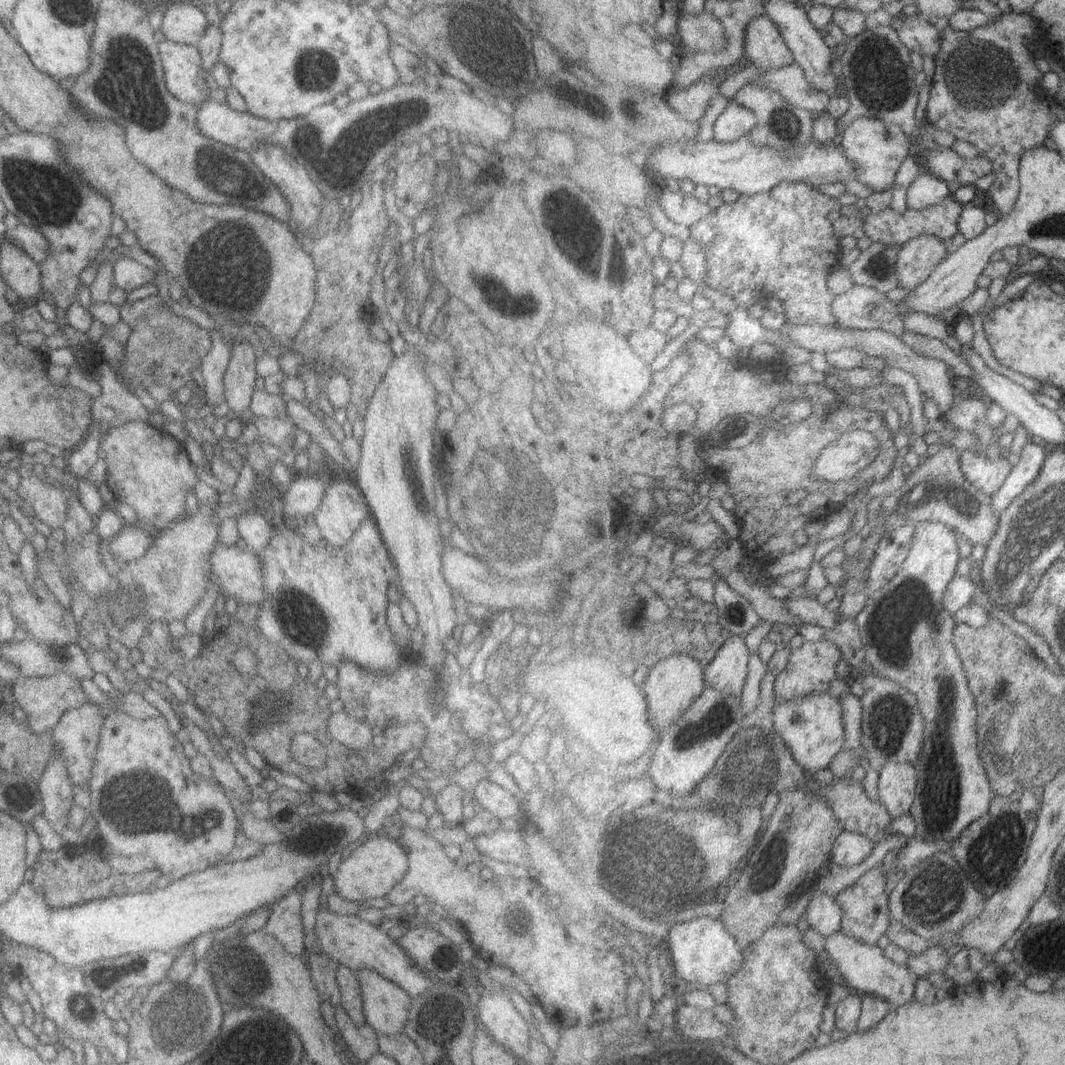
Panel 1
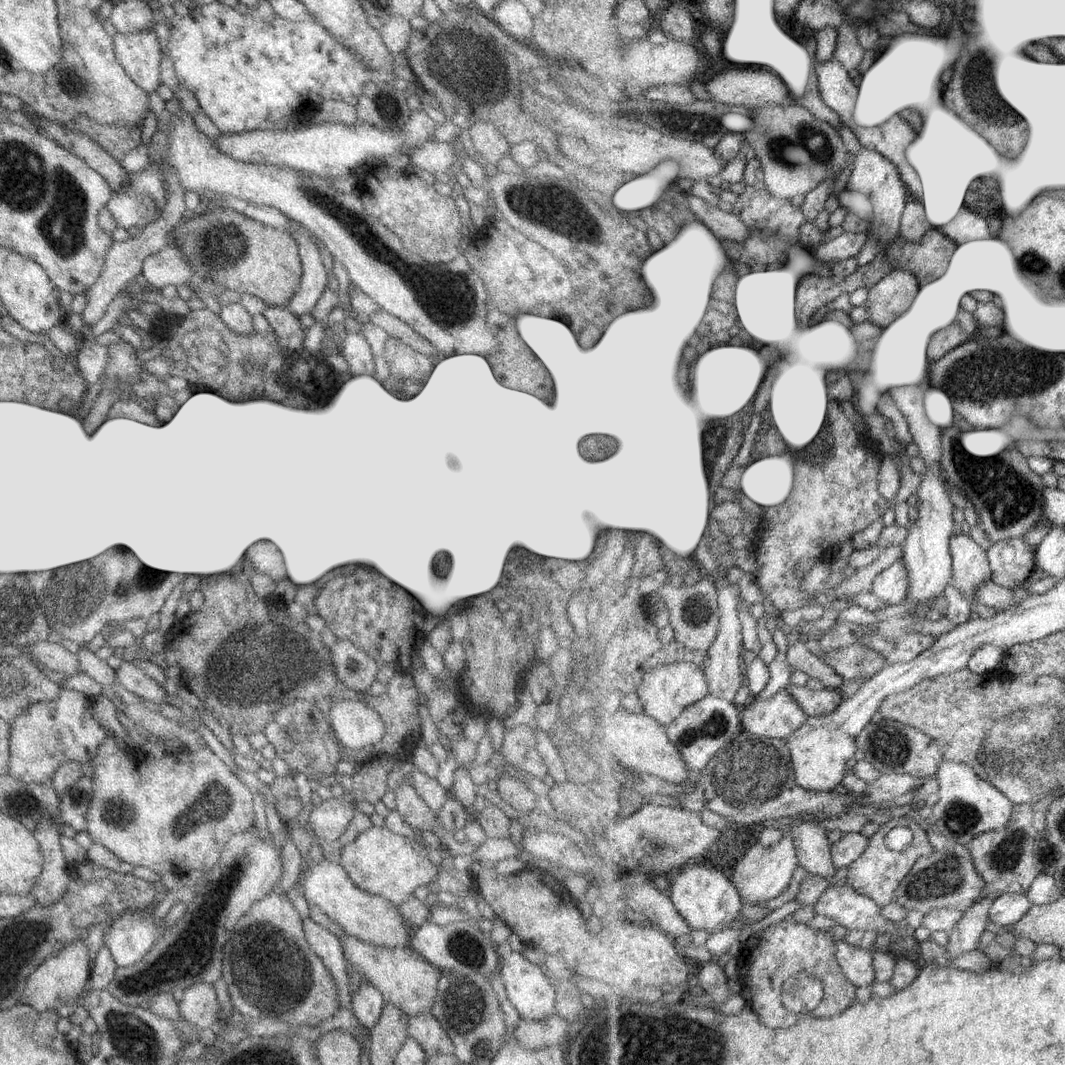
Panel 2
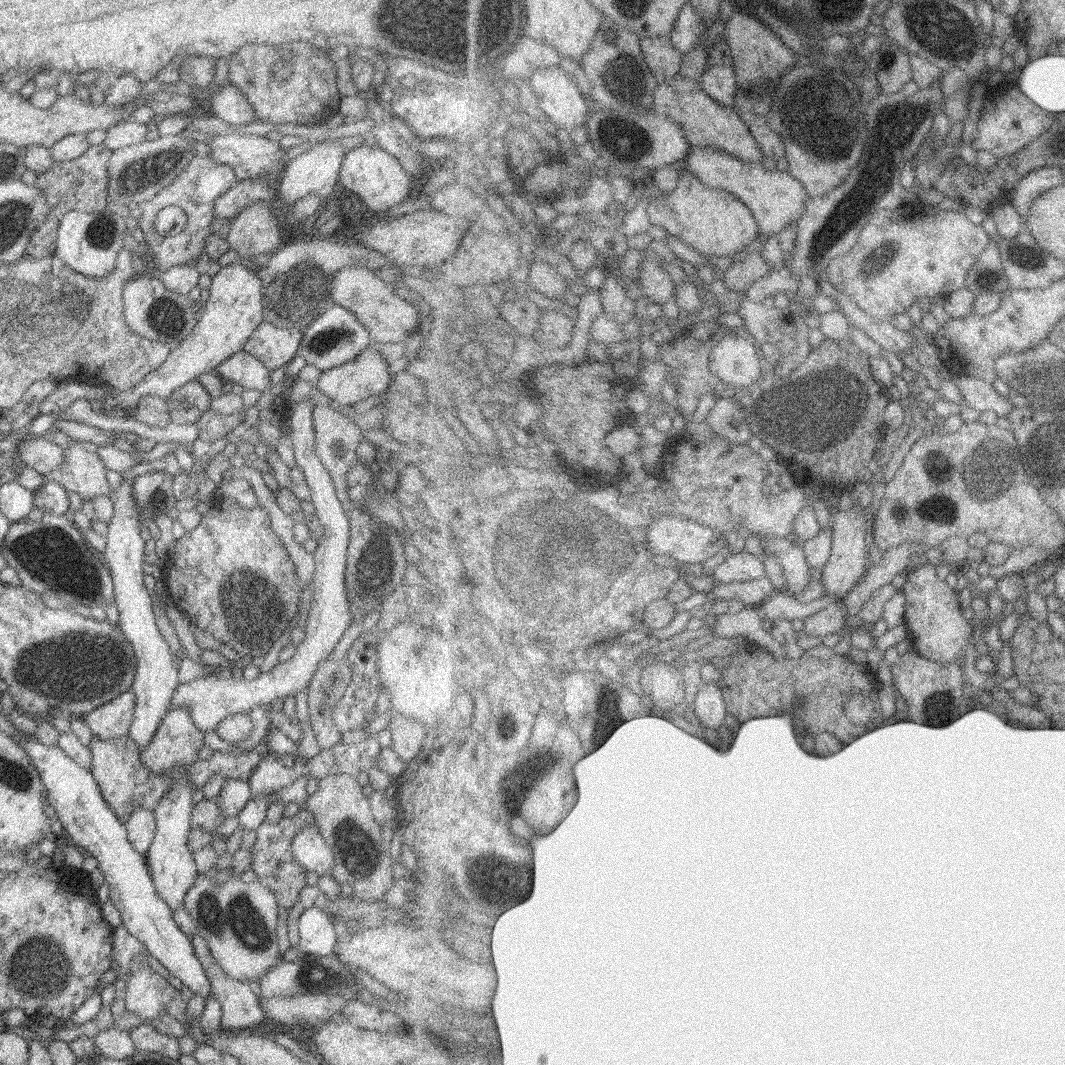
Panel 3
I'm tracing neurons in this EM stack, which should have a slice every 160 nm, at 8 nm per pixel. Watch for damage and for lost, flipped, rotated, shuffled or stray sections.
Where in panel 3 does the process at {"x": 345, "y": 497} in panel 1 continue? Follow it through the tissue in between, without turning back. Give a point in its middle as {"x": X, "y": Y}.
{"x": 738, "y": 568}

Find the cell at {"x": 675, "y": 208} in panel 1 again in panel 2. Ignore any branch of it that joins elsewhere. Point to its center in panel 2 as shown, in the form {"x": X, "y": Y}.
{"x": 728, "y": 227}

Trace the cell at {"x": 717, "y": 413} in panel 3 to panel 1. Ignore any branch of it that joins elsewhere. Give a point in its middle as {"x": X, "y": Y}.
{"x": 354, "y": 734}

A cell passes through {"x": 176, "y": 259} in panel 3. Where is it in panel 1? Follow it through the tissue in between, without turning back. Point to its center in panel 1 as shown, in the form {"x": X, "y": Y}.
{"x": 867, "y": 912}

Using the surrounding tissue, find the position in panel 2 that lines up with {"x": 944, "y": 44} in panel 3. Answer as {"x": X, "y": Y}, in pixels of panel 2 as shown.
{"x": 142, "y": 1033}

